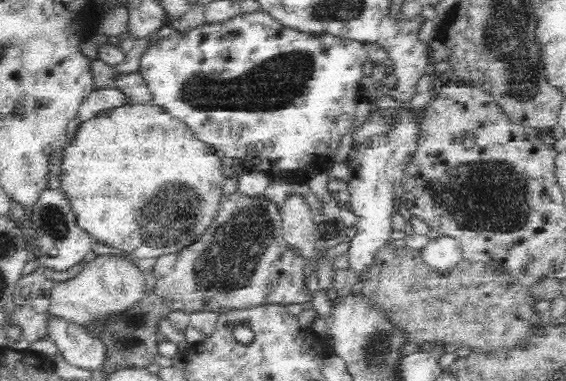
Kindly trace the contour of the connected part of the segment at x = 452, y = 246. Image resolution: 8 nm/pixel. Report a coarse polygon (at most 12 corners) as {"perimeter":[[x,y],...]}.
{"perimeter":[[451,236],[430,239],[424,262],[446,272],[462,260],[460,243]]}

